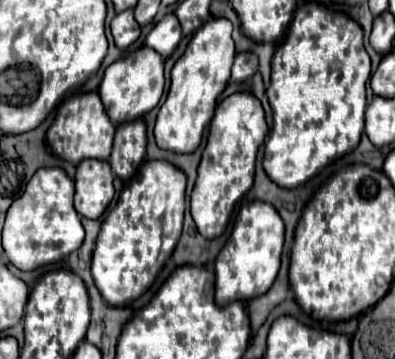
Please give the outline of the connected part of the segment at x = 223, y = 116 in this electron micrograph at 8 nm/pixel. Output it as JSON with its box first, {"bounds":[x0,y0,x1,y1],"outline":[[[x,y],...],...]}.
{"bounds":[190,91,268,237],"outline":[[[238,91],[226,97],[218,107],[210,123],[208,143],[202,151],[202,161],[198,165],[196,185],[190,197],[190,213],[202,237],[220,237],[236,203],[254,183],[254,163],[260,145],[268,135],[268,123],[262,103],[250,91]]]}

